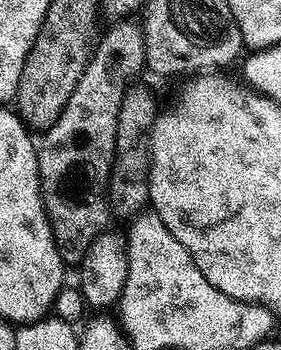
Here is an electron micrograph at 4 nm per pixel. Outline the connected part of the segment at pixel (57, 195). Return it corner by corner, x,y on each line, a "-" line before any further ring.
124,16
99,35
92,59
78,80
78,88
66,100
58,120
39,139
40,195
65,263
83,262
90,244
109,229
108,181
115,158
119,109
130,89
128,81
145,73
146,40
139,21

